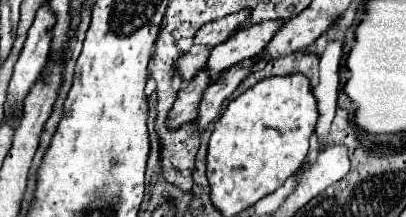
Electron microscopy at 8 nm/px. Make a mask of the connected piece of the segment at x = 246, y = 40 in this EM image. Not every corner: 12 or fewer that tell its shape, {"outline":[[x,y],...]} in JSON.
{"outline":[[281,22],[239,28],[211,50],[211,82],[233,64],[255,58]]}

